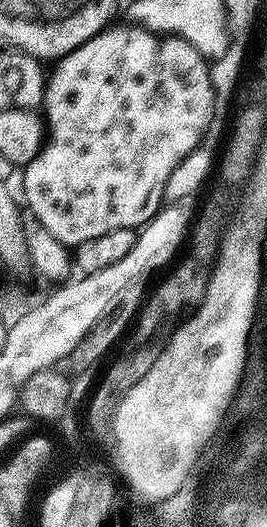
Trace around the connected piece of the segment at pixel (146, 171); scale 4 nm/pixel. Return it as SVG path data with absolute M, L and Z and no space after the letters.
M121 26L118 30L113 29L102 30L100 34L77 47L72 53L66 54L56 65L58 68L54 74L48 77L43 99L43 116L47 121L51 141L42 147L37 158L23 170L25 202L29 205L28 213L36 218L39 224L43 224L43 228L47 228L47 232L51 232L55 240L59 240L67 248L75 248L87 240L95 240L95 236L103 236L103 232L115 232L115 228L140 228L150 218L155 217L163 205L168 177L171 176L171 172L175 171L176 166L200 145L205 129L208 128L213 116L215 87L209 78L210 67L194 46L176 36L160 38L148 29L147 31L132 30L129 26Z

